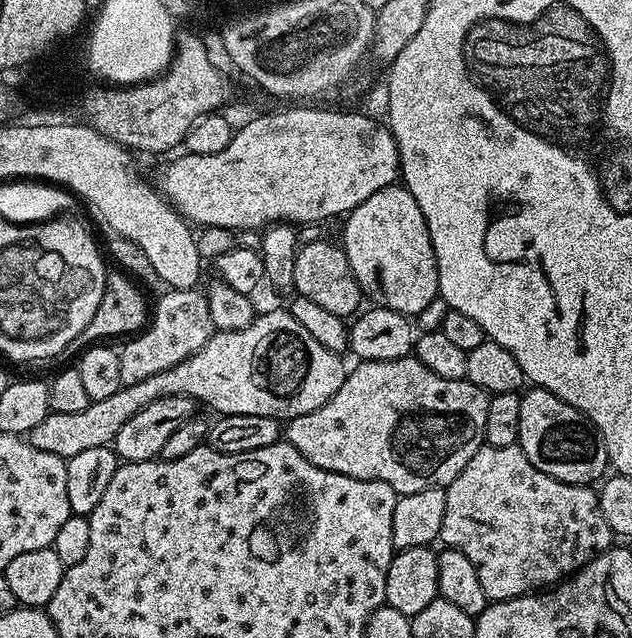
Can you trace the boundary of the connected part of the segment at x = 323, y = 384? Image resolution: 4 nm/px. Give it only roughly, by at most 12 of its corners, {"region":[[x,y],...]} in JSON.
{"region":[[289,310],[215,331],[192,357],[28,442],[61,459],[111,446],[152,401],[289,421],[344,385],[343,356]]}

